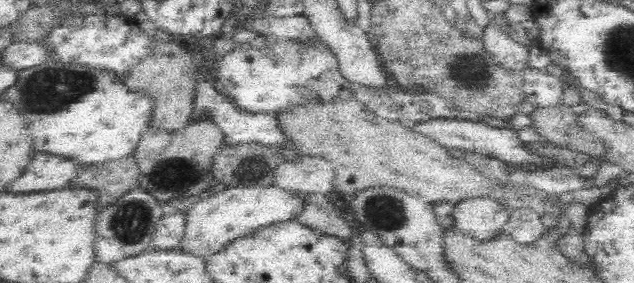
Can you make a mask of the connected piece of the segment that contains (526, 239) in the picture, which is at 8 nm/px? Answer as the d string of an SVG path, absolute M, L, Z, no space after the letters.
M532 210L512 211L509 213L508 235L520 245L533 243L546 231L540 219Z

